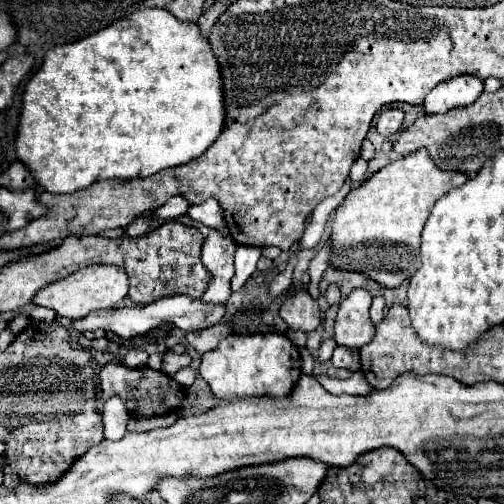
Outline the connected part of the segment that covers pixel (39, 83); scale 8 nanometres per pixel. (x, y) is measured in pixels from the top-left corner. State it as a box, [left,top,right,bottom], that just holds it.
[15,7,227,193]

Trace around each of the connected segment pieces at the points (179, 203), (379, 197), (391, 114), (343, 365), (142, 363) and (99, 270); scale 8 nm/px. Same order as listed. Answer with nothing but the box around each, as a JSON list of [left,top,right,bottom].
[[153,195,191,219],[329,151,469,289],[377,109,405,137],[330,346,360,372],[123,353,149,369],[33,265,129,321]]

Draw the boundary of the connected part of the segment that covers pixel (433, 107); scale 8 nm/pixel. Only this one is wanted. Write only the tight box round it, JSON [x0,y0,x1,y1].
[425,73,483,113]

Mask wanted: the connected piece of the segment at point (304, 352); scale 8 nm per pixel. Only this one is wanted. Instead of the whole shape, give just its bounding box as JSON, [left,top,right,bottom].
[300,347,314,375]

